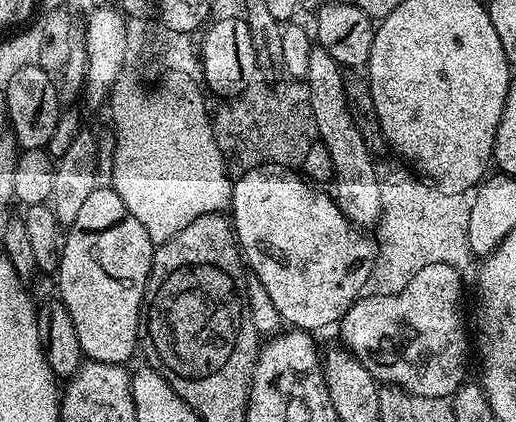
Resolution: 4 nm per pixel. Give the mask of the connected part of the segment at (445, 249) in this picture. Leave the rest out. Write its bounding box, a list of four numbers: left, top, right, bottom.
[370,163,474,295]

